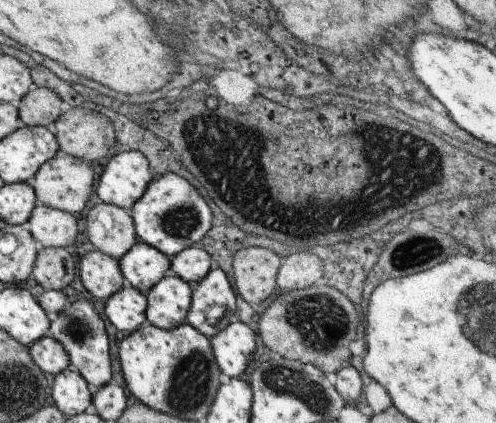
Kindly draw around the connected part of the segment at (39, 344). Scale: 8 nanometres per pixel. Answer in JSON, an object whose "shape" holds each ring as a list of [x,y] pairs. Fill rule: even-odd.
{"shape":[[[44,336],[29,348],[35,365],[47,374],[55,377],[71,368],[71,361],[65,347],[53,337]]]}

